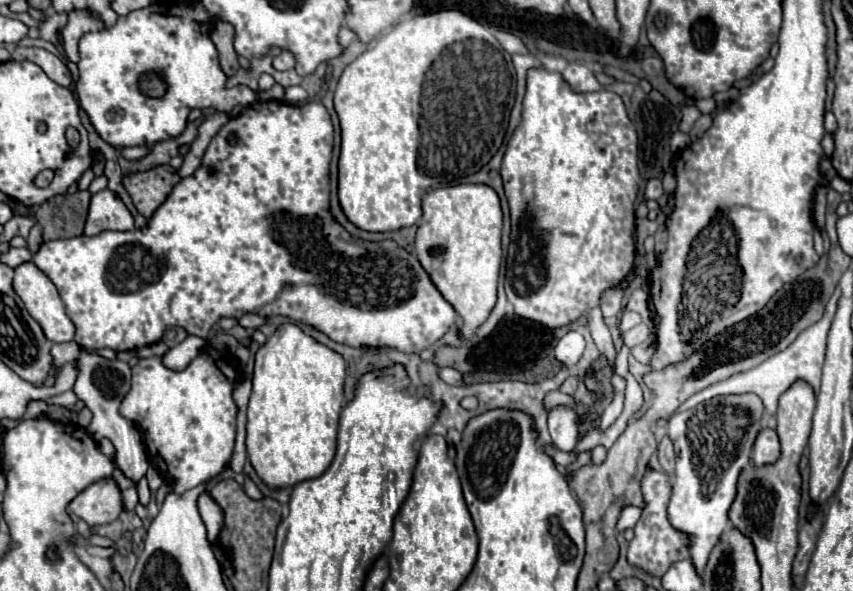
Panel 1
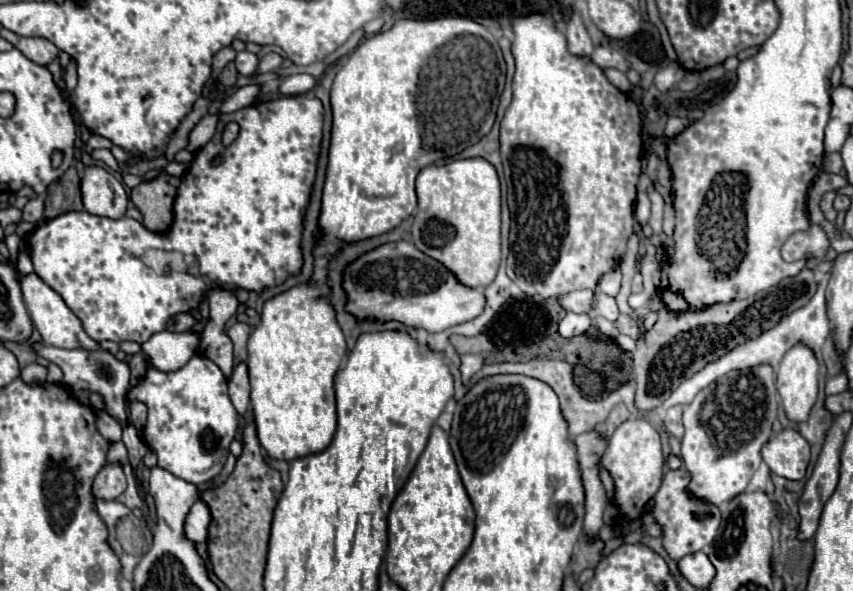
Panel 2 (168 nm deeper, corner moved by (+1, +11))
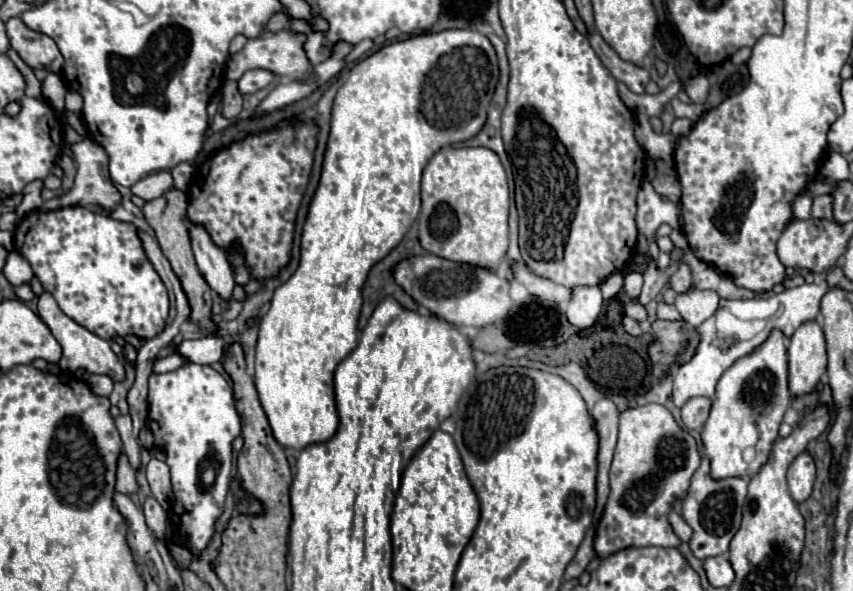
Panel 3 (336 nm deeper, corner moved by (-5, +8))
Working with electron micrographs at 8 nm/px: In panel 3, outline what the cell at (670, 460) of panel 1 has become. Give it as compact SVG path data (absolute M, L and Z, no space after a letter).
M694 397L682 407L682 421L690 431L698 431L704 427L710 407L712 407L710 397Z

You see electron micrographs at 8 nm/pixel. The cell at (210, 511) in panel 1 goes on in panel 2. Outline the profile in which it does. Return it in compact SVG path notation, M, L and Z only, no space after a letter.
M198 500L196 508L192 508L190 516L186 518L186 536L190 536L190 540L194 540L198 546L202 546L208 540L208 526L210 526L210 508Z

